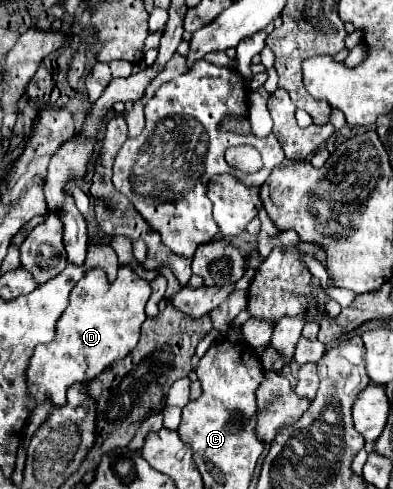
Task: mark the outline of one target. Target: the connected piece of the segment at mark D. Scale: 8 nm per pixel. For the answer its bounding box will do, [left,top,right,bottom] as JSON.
[25,265,149,409]

